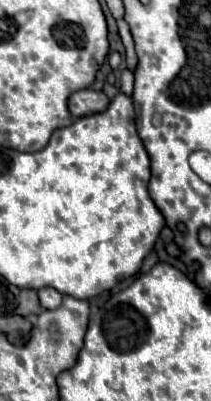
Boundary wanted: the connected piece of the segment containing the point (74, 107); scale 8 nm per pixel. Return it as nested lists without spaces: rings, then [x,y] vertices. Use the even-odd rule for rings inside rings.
[[[94,89],[76,91],[76,93],[72,93],[72,97],[68,101],[68,107],[70,107],[70,113],[74,119],[102,113],[108,109],[108,105],[110,105],[110,99],[102,91],[94,91]]]

